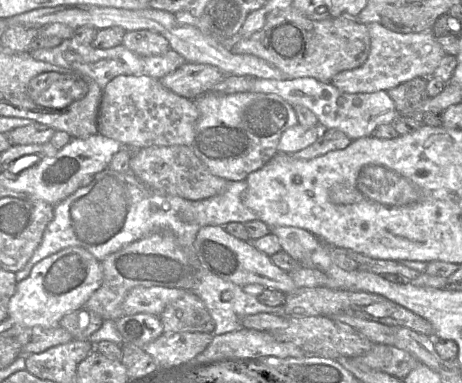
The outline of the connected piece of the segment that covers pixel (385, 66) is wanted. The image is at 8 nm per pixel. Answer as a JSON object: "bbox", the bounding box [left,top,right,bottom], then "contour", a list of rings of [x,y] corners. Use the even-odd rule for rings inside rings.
{"bbox":[331,23,446,93],"contour":[[[369,23],[370,53],[365,63],[338,73],[331,84],[345,93],[388,91],[416,77],[431,77],[446,53],[432,31],[397,33],[379,23]]]}

